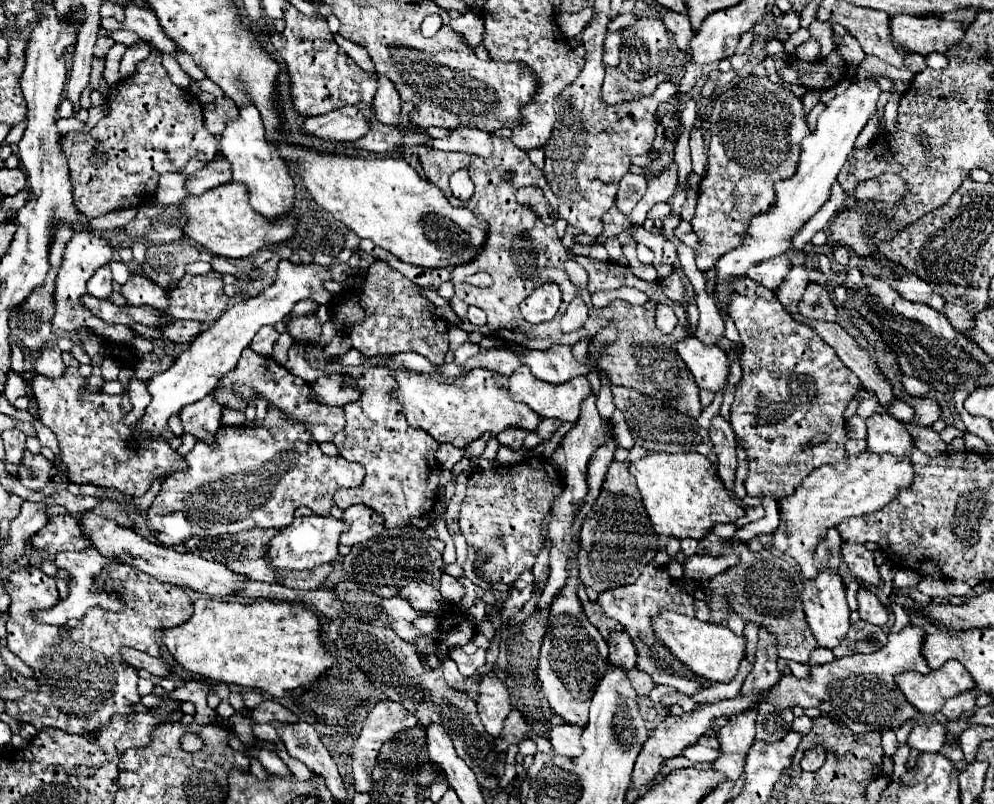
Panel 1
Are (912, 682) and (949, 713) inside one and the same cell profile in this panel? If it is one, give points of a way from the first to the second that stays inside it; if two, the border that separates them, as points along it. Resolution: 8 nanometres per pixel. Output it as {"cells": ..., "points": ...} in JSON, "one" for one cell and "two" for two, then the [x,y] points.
{"cells":"two","points":[[941,712],[943,705],[949,699],[952,699],[957,695],[962,695],[964,692],[972,691],[976,688]]}

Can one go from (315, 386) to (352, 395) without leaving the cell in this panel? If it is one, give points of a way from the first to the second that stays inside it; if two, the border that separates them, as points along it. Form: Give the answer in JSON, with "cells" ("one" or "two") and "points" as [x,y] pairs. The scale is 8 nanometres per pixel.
{"cells":"one","points":[[343,396]]}

